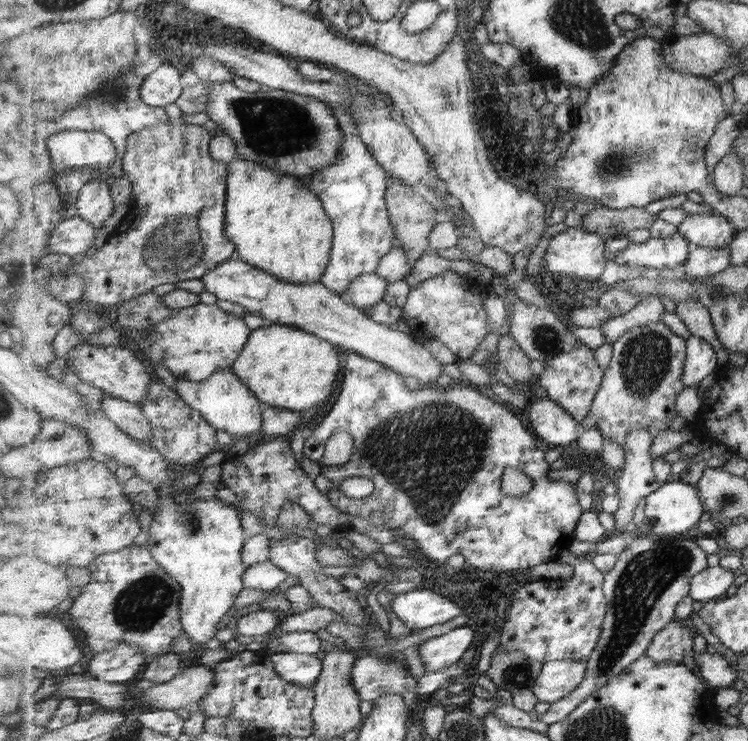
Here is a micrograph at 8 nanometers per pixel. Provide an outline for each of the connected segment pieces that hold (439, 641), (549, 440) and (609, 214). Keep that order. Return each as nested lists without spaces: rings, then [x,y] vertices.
[[[461,626],[418,645],[417,653],[426,672],[437,672],[451,664],[457,664],[471,648],[473,640],[475,632],[467,626]]]
[[[551,398],[531,399],[525,414],[538,438],[550,447],[561,448],[573,444],[582,431],[575,417]]]
[[[597,206],[583,216],[581,228],[587,232],[599,233],[606,239],[626,235],[631,230],[649,228],[658,215],[649,214],[644,208],[627,208],[623,210]]]

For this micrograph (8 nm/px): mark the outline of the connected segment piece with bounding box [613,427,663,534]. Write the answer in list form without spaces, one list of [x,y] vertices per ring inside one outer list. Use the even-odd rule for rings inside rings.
[[[637,427],[629,431],[629,437],[625,441],[624,452],[626,454],[626,464],[624,469],[619,473],[617,479],[617,496],[620,499],[619,508],[615,512],[616,520],[615,534],[624,532],[627,524],[632,522],[633,512],[639,506],[641,500],[649,497],[653,492],[656,492],[663,483],[657,480],[655,472],[653,472],[653,458],[651,458],[651,446],[653,446],[653,433],[645,427]]]

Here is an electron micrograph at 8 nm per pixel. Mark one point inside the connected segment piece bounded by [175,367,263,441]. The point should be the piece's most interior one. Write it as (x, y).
(225, 401)

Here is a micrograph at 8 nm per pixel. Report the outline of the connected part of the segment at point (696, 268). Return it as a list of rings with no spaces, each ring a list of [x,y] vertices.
[[[732,243],[724,248],[701,248],[691,246],[689,259],[685,263],[688,278],[715,276],[731,266]]]

